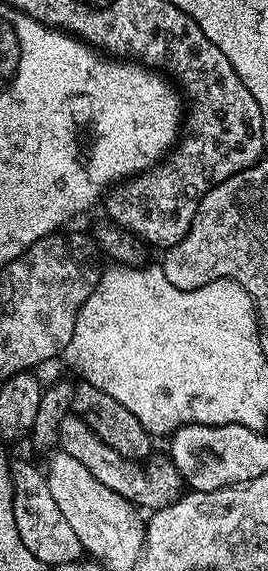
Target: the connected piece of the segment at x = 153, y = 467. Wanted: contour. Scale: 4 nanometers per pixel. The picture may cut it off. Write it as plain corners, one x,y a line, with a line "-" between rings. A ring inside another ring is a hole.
72,413
67,414
65,420
61,420
59,425
58,449
64,454
73,456
73,460
85,464
85,468
89,468
92,476
101,480
101,484
105,484
105,488
113,488
113,492
117,492
126,502
132,503
136,507
144,508
143,506
148,506
148,511
151,512
178,500
185,486
179,470
170,457
158,458
158,456
152,456
142,462
134,458
121,456
113,448
109,448
109,444
102,442
84,424
82,418

